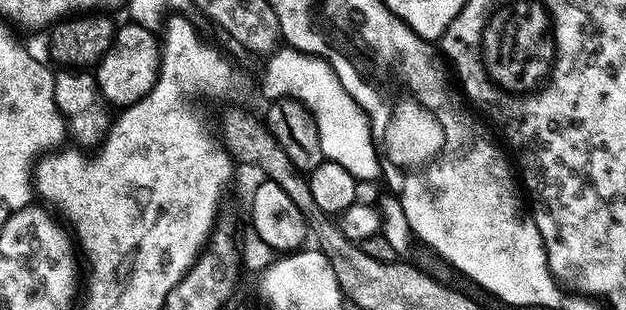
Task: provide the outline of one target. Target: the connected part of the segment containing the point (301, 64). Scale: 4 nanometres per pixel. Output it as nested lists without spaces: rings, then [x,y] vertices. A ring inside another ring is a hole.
[[[291,47],[277,48],[267,61],[268,66],[264,69],[265,102],[271,103],[279,97],[293,97],[300,101],[312,112],[312,118],[318,127],[318,139],[322,143],[322,151],[327,160],[346,167],[346,171],[350,171],[350,175],[354,175],[357,182],[364,183],[374,180],[375,177],[379,178],[382,173],[382,158],[376,148],[376,142],[372,140],[372,122],[362,111],[362,107],[358,107],[358,103],[350,99],[346,87],[342,87],[332,68],[321,57],[313,57],[311,53],[299,53]]]

